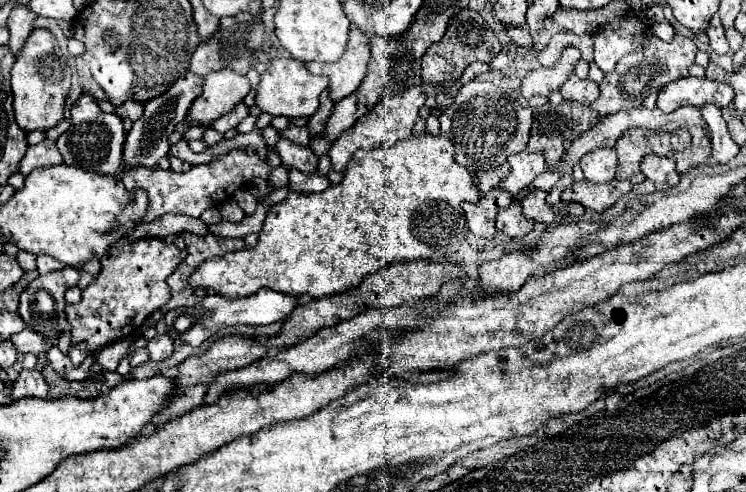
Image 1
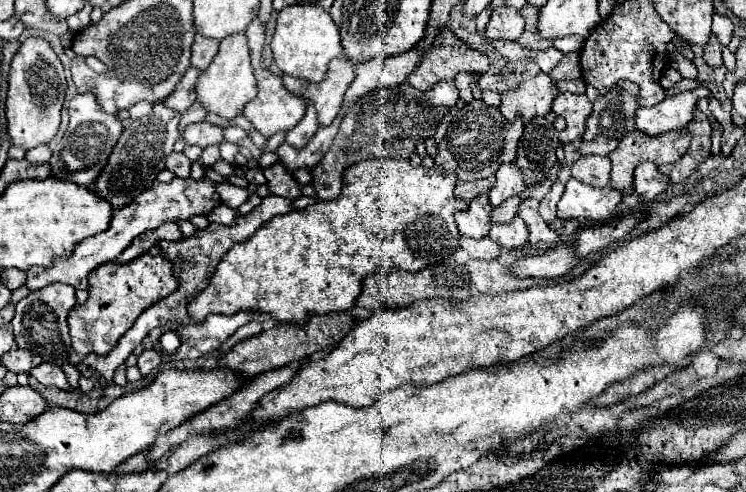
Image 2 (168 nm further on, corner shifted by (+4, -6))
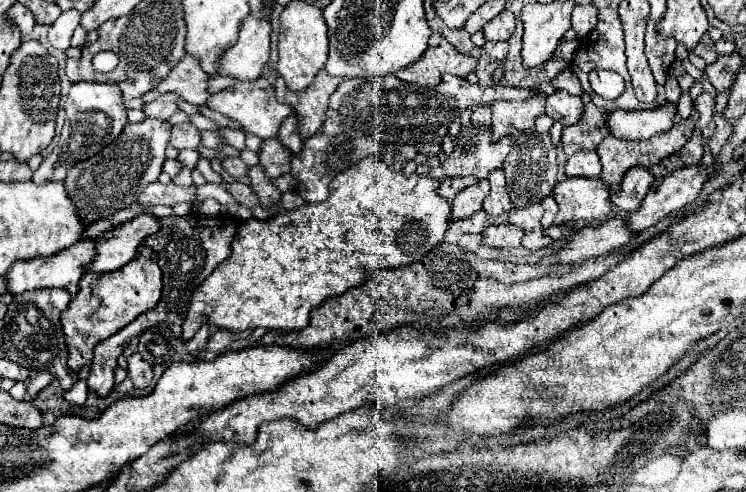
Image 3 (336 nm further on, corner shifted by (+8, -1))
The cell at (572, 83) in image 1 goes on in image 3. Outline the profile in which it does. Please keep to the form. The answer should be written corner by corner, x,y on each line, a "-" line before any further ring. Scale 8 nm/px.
555,91
547,97
547,115
561,125
575,125
583,115
581,97
573,97
567,91

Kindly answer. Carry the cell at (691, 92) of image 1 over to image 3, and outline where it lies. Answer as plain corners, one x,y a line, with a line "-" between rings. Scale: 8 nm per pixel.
667,103
657,109
639,109
639,111
625,111
615,109
607,113
605,123
615,139
629,139
629,141
641,141
655,133
663,133
663,129
671,129
673,115
677,113
677,107
673,103

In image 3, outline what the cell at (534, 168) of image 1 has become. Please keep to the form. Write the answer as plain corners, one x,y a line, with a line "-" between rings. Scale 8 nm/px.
497,169
495,173
491,173
489,183
491,183
491,193
483,201
483,211
489,213
489,215
509,213
513,209
513,205
509,201
507,191
505,191
505,173
503,173
503,169

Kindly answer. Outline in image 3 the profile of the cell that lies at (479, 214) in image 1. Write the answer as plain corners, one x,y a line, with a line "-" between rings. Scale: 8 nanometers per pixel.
479,181
467,189
463,189
457,197
455,197
455,211
451,211
451,217
455,215
455,219
463,219
463,217
469,217
473,215
475,211
481,209
481,203
483,199
487,197
489,193
489,181

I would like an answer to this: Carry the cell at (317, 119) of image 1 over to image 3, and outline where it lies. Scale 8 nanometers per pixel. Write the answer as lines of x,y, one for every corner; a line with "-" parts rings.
293,115
287,117
287,119
281,123
281,127
279,127
279,141
283,143
283,147
285,147
287,151
299,153
303,141
301,141
301,137
299,137
299,131
295,129
295,117
293,117

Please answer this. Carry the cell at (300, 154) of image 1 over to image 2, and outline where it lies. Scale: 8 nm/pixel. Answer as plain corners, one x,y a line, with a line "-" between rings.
275,162
273,166
265,168
263,174
267,178
267,186
271,194
291,198
291,200
301,196
301,184
293,178
293,174
281,162

